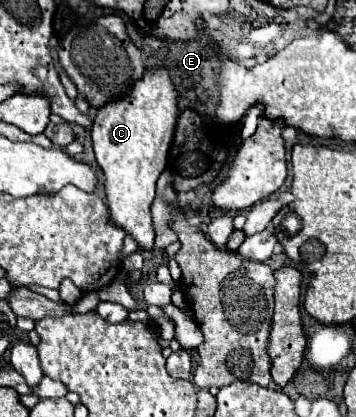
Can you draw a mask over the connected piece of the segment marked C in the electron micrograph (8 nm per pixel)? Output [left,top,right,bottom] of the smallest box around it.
[92,65,178,247]

